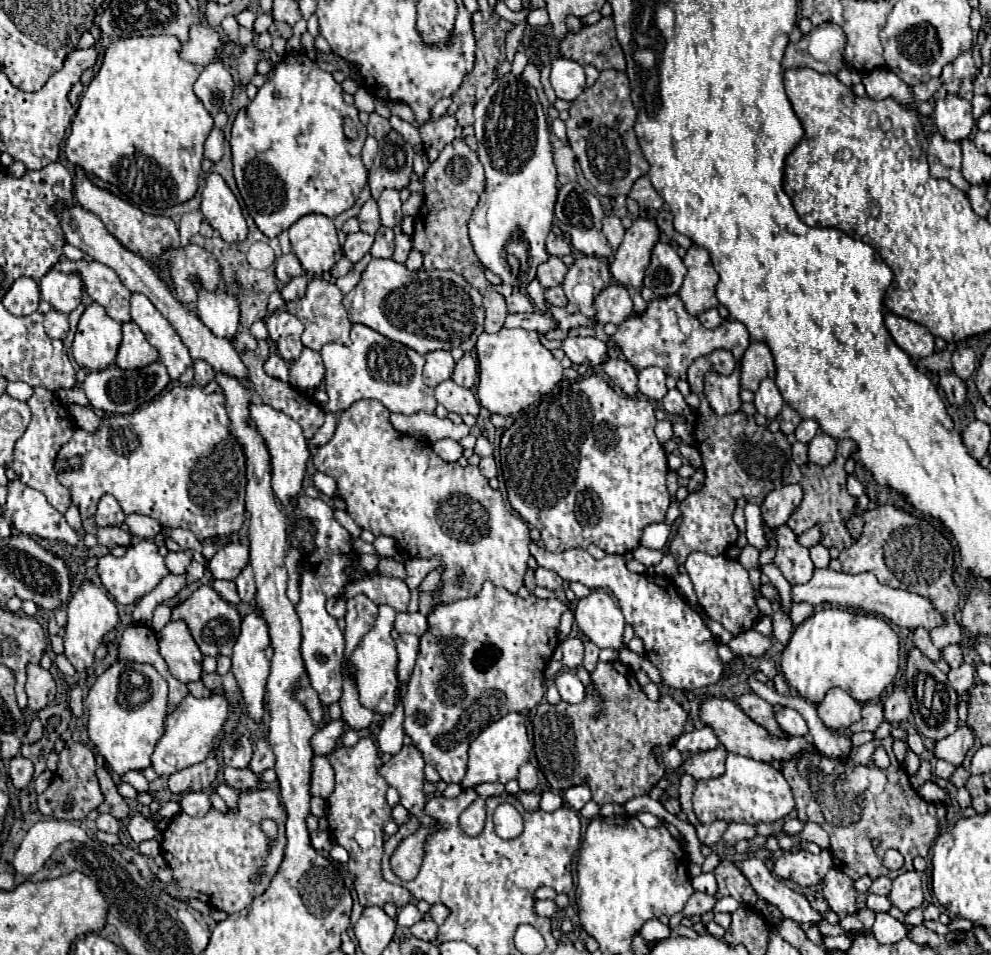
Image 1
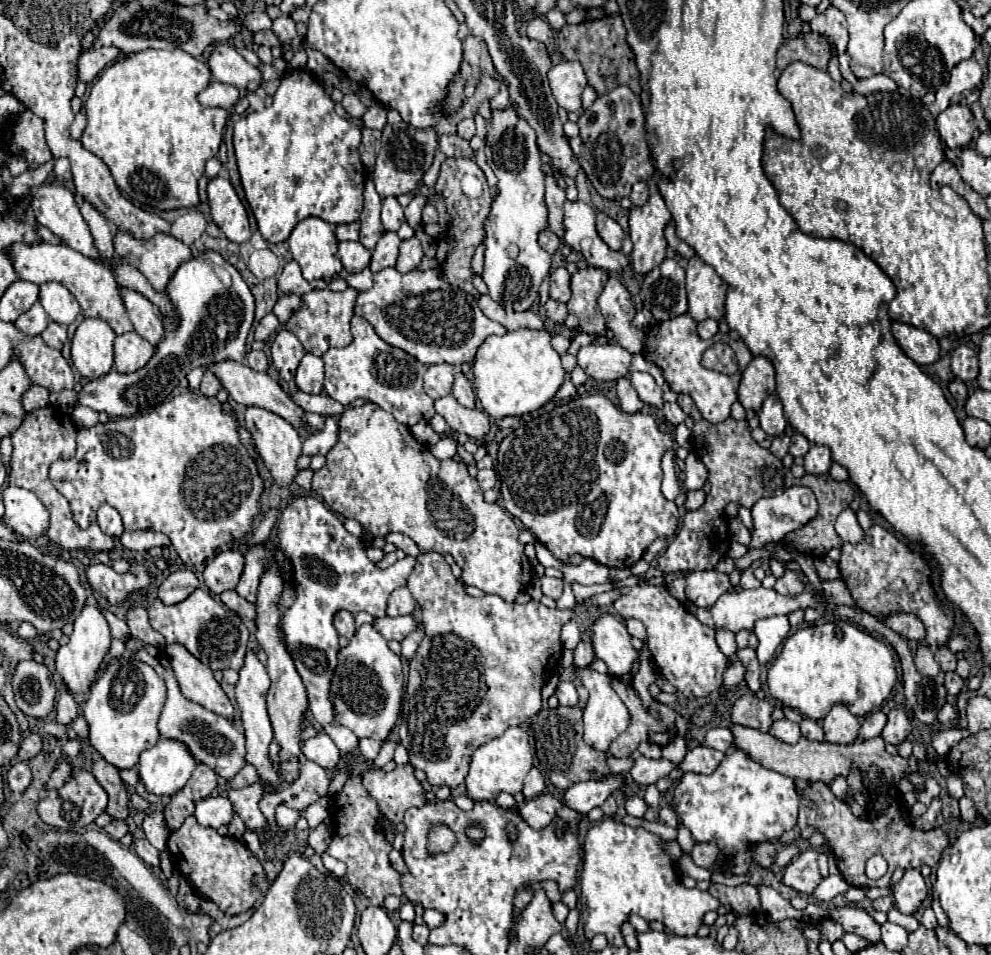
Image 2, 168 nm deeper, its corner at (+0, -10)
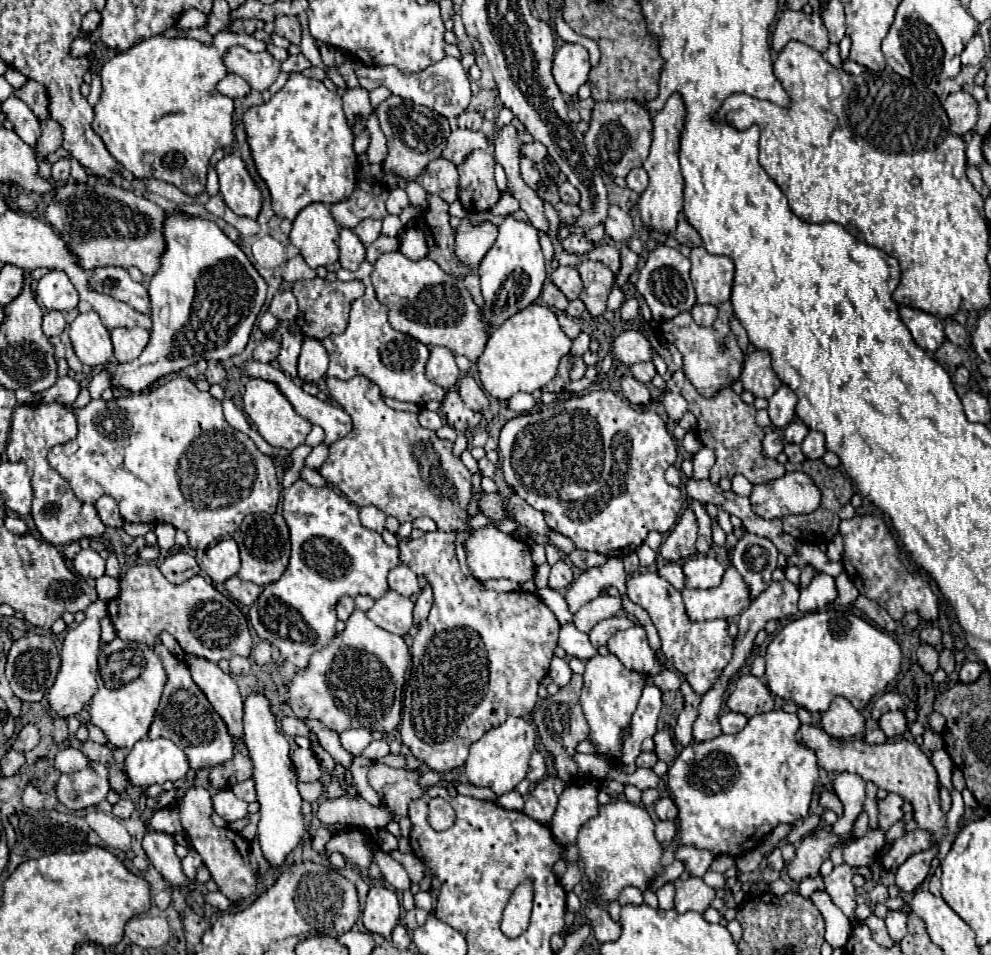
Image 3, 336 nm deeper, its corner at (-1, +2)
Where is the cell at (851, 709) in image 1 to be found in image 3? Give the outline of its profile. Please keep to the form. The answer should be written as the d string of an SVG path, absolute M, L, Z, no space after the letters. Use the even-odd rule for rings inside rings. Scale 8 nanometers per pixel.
M836 696L828 712L822 714L820 726L832 738L848 740L864 732L864 716L846 698Z

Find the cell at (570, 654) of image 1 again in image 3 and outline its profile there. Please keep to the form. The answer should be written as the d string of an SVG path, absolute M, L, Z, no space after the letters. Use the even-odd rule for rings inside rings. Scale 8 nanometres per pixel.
M612 616L606 618L602 622L598 622L592 630L590 630L590 642L594 648L600 648L606 644L606 640L610 638L617 630L625 630L634 626L634 623L628 616Z

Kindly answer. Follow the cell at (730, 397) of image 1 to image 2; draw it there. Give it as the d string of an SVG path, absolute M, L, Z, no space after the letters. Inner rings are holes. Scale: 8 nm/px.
M683 314L683 316L677 316L677 318L669 320L669 322L659 324L655 338L647 338L643 354L645 354L647 360L657 362L657 366L663 370L665 380L667 380L667 384L673 392L687 394L687 396L693 398L693 402L699 408L699 412L703 414L703 418L711 424L717 424L717 422L723 422L725 418L729 418L731 404L737 400L737 386L739 386L739 380L741 380L741 372L747 368L747 364L753 358L743 342L735 342L721 332L717 332L713 340L701 340L697 336L695 320L691 320L689 314ZM719 340L727 342L735 350L735 356L737 356L737 362L739 362L739 372L733 374L733 376L723 376L723 374L717 374L717 372L701 366L703 352L713 342L719 342Z

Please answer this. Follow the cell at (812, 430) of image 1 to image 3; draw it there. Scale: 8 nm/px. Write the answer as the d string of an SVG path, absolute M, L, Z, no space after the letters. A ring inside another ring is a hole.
M790 422L786 428L784 428L784 440L786 442L794 442L794 444L802 444L802 440L806 438L808 434L808 428L802 424L802 422Z

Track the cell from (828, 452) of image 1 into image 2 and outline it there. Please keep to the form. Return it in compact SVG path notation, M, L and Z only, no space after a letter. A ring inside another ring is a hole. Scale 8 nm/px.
M811 446L805 456L805 470L809 474L825 474L831 468L831 450L827 446Z

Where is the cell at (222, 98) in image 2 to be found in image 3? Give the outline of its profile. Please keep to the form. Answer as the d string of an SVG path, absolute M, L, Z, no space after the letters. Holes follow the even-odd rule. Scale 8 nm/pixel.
M228 74L224 80L218 82L216 90L228 98L244 98L250 92L250 86L246 80L242 80L238 74Z

